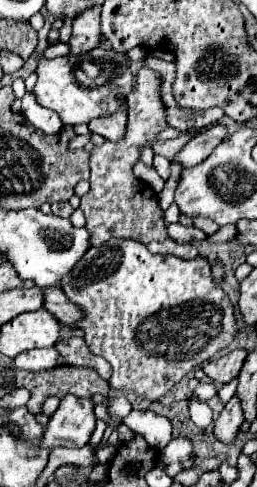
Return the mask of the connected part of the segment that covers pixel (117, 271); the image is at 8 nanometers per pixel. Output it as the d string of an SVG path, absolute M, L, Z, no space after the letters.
M109 239L101 247L89 247L71 273L61 279L59 287L83 315L71 329L81 329L89 351L111 363L111 389L133 391L151 401L165 395L189 371L213 359L239 333L233 305L213 281L211 267L205 259L197 257L187 261L171 255L151 255L143 249L143 243L131 239Z

